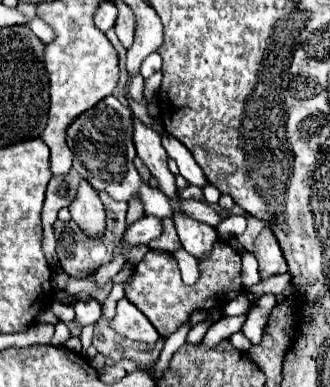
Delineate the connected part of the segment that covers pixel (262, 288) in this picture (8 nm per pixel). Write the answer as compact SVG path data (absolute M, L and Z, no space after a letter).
M279 274L279 276L273 276L273 278L267 278L267 280L261 280L259 284L251 286L249 290L245 290L247 298L251 304L255 304L259 300L259 296L263 294L275 294L277 298L287 298L289 296L289 274Z

